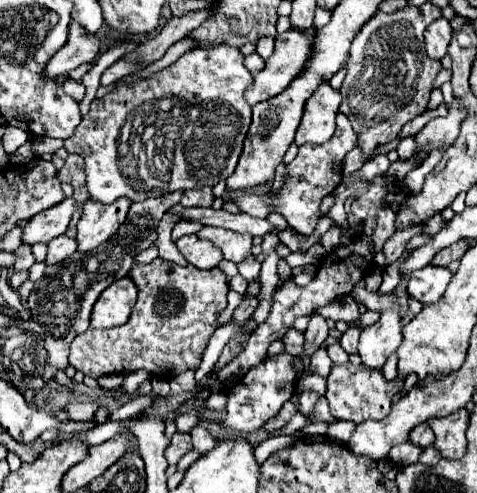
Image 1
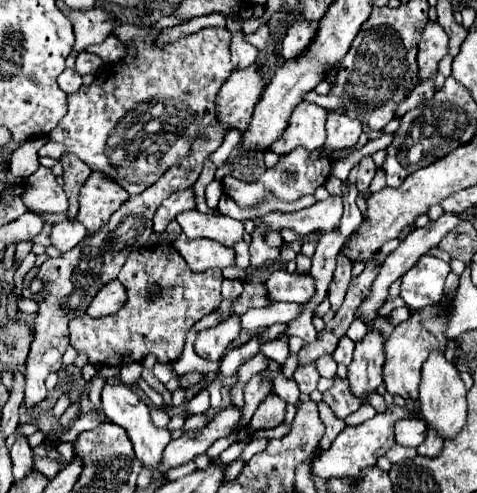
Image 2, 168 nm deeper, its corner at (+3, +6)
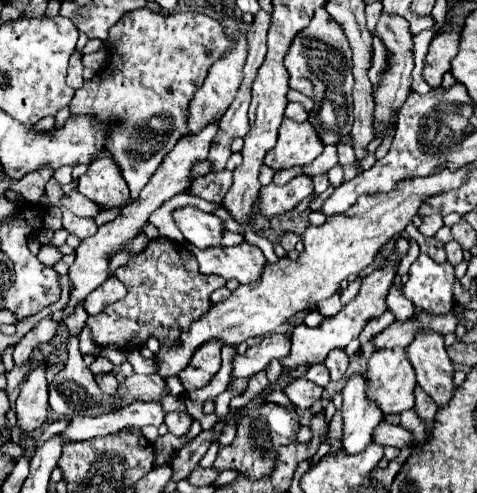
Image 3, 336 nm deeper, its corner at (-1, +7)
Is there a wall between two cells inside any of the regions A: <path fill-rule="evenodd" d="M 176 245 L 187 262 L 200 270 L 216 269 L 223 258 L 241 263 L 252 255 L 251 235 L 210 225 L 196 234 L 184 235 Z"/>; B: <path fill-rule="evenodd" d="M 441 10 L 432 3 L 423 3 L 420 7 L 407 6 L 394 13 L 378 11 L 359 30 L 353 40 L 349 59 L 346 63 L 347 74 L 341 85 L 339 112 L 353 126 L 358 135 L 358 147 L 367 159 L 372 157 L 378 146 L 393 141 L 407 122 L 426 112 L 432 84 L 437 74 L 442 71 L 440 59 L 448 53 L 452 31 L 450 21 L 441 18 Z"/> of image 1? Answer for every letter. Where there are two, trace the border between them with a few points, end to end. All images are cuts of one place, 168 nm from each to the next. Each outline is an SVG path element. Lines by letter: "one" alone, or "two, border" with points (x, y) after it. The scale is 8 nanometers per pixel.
A: two, border (196, 233), (201, 239), (206, 239), (214, 245), (223, 257)
B: two, border (440, 19), (433, 21), (423, 31), (423, 49), (430, 59), (439, 61)

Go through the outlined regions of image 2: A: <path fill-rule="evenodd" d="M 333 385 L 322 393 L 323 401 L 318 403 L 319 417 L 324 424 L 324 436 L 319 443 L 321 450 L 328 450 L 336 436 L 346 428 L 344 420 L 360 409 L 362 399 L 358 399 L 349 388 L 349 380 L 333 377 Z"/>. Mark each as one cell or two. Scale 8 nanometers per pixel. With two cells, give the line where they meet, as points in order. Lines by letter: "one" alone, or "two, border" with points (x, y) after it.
A: two, border (323, 399), (336, 415), (344, 419)

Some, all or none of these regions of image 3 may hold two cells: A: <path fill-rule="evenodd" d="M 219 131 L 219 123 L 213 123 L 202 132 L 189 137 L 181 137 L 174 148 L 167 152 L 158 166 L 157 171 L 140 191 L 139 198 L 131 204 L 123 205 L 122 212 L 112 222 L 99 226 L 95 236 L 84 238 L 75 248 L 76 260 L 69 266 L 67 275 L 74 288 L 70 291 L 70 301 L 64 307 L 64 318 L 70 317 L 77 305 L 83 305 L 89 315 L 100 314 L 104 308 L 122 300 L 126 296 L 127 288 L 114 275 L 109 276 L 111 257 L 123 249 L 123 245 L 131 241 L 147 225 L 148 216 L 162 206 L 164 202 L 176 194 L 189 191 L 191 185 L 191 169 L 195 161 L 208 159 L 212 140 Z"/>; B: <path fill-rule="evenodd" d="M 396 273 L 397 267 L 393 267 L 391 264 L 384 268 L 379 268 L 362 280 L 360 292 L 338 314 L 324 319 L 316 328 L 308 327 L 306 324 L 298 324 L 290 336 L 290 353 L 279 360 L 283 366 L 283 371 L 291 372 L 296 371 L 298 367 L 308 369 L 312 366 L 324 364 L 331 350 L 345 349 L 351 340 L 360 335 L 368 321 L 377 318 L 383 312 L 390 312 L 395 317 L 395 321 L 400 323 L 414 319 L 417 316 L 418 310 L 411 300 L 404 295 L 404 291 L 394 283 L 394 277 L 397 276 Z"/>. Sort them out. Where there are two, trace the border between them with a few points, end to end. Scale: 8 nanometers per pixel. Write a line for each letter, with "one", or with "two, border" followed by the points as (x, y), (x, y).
A: two, border (109, 276), (83, 300), (83, 304)
B: two, border (393, 283), (387, 288), (384, 297), (387, 310)

